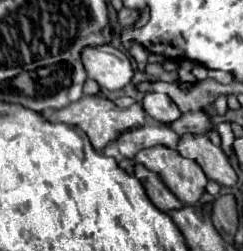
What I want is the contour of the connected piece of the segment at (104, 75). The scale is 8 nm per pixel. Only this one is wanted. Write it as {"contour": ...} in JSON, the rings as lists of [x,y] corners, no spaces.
{"contour":[[[111,45],[89,47],[81,53],[81,57],[87,75],[95,79],[101,89],[121,91],[133,81],[133,67],[129,57]]]}

